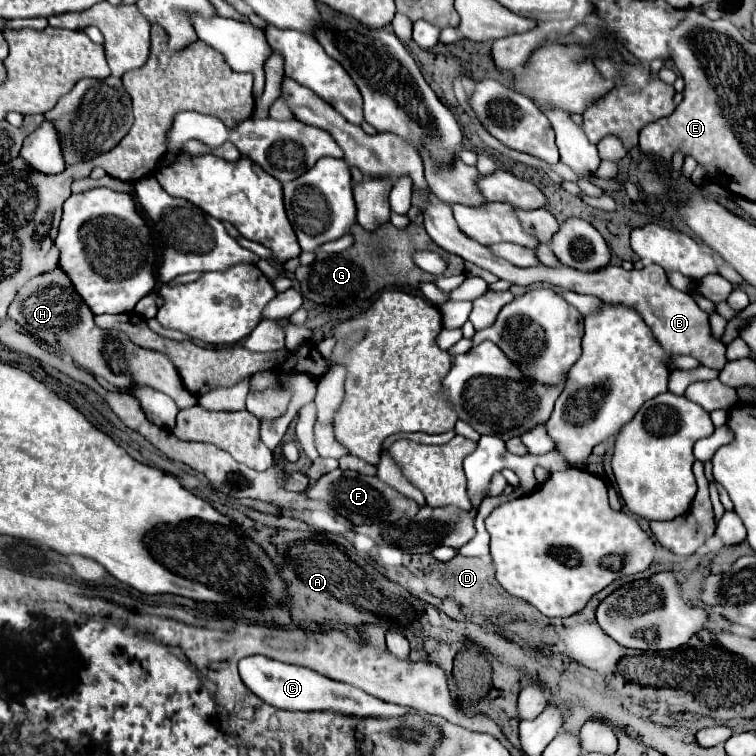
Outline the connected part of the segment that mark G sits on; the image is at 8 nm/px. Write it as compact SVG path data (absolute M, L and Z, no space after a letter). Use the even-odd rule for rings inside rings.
M391 222L383 224L375 232L365 232L359 224L351 226L351 234L355 236L355 244L341 252L341 254L325 254L317 252L317 258L309 266L299 266L295 270L295 280L299 284L301 296L325 310L349 310L349 308L363 308L363 302L371 300L373 294L383 290L385 286L411 286L417 288L421 282L435 282L437 276L423 272L415 262L413 254L419 250L431 250L441 254L447 260L447 270L443 276L463 274L463 260L459 256L447 254L445 250L437 248L433 240L427 236L423 226L411 224L405 230L395 228ZM381 250L391 250L391 258L381 254Z

